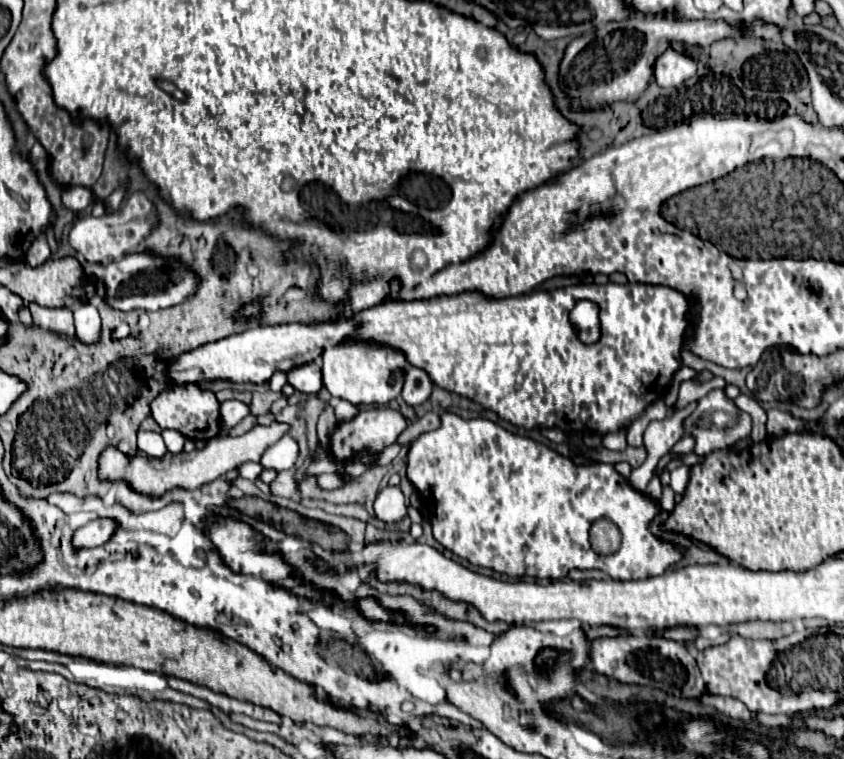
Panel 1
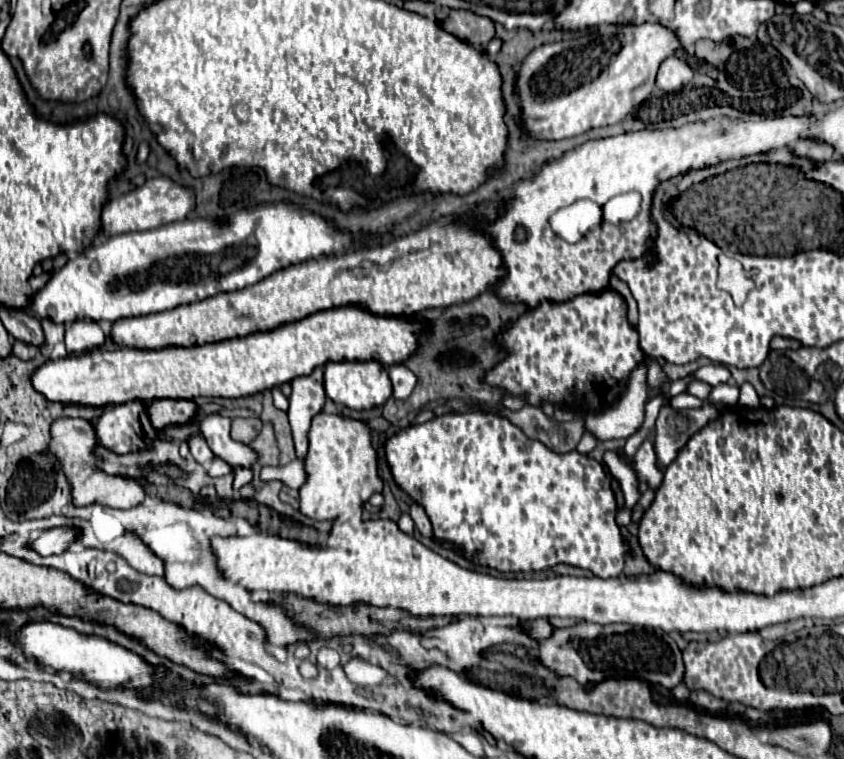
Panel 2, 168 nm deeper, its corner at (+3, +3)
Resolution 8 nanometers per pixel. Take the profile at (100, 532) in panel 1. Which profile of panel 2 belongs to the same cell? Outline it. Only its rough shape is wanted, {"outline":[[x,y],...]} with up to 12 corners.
{"outline":[[53,528],[43,532],[31,550],[39,556],[63,552],[75,542],[71,528]]}

